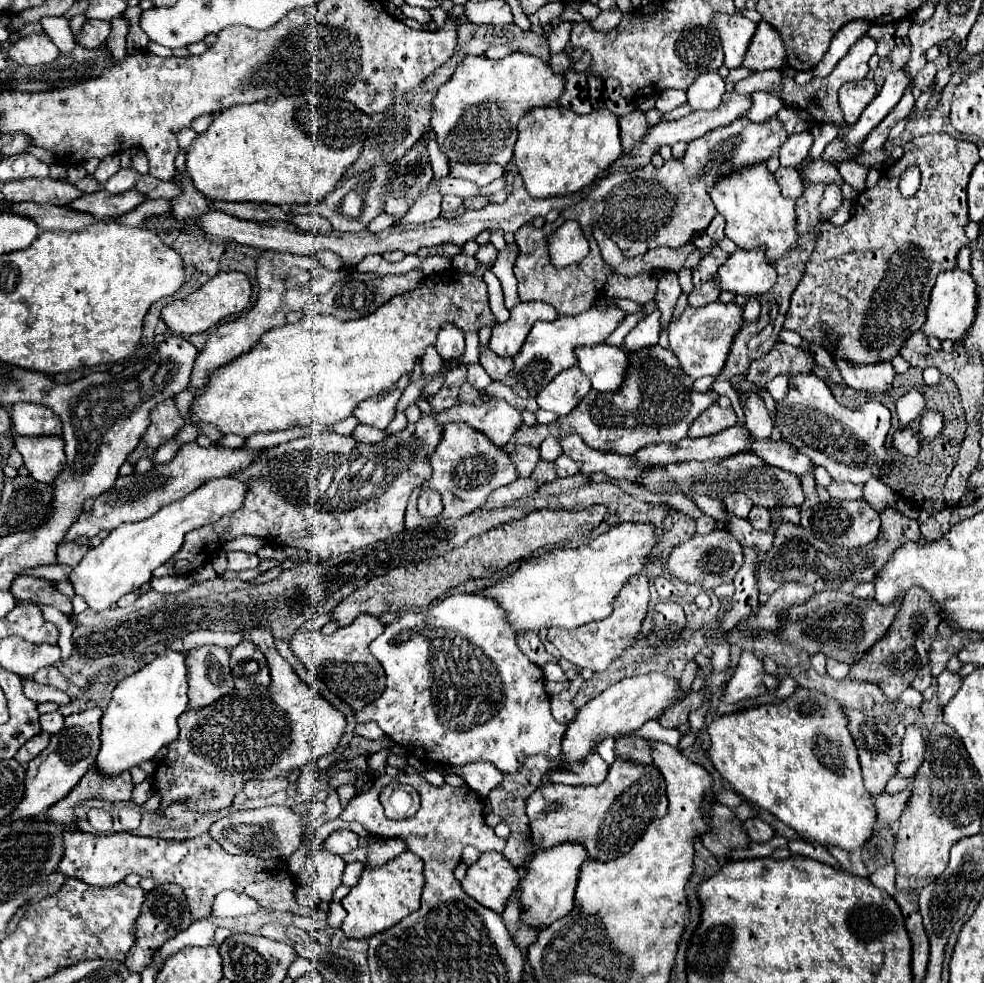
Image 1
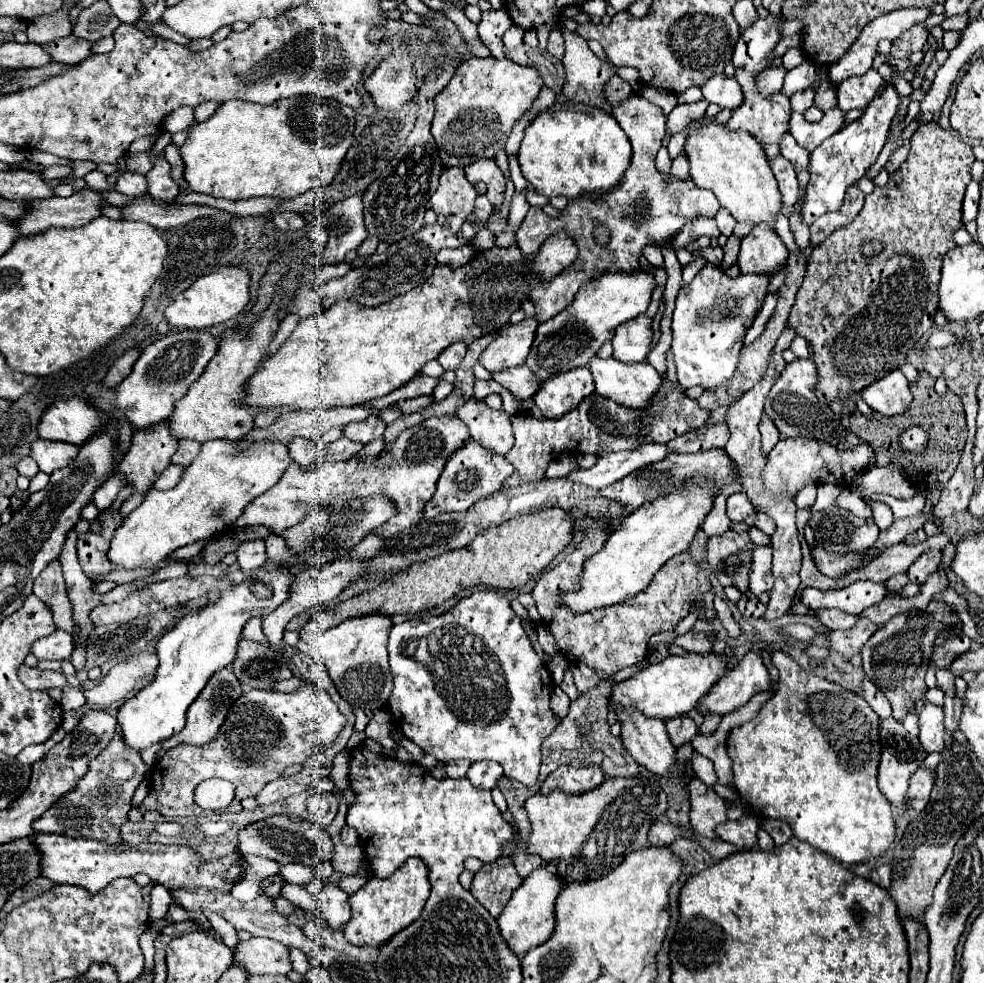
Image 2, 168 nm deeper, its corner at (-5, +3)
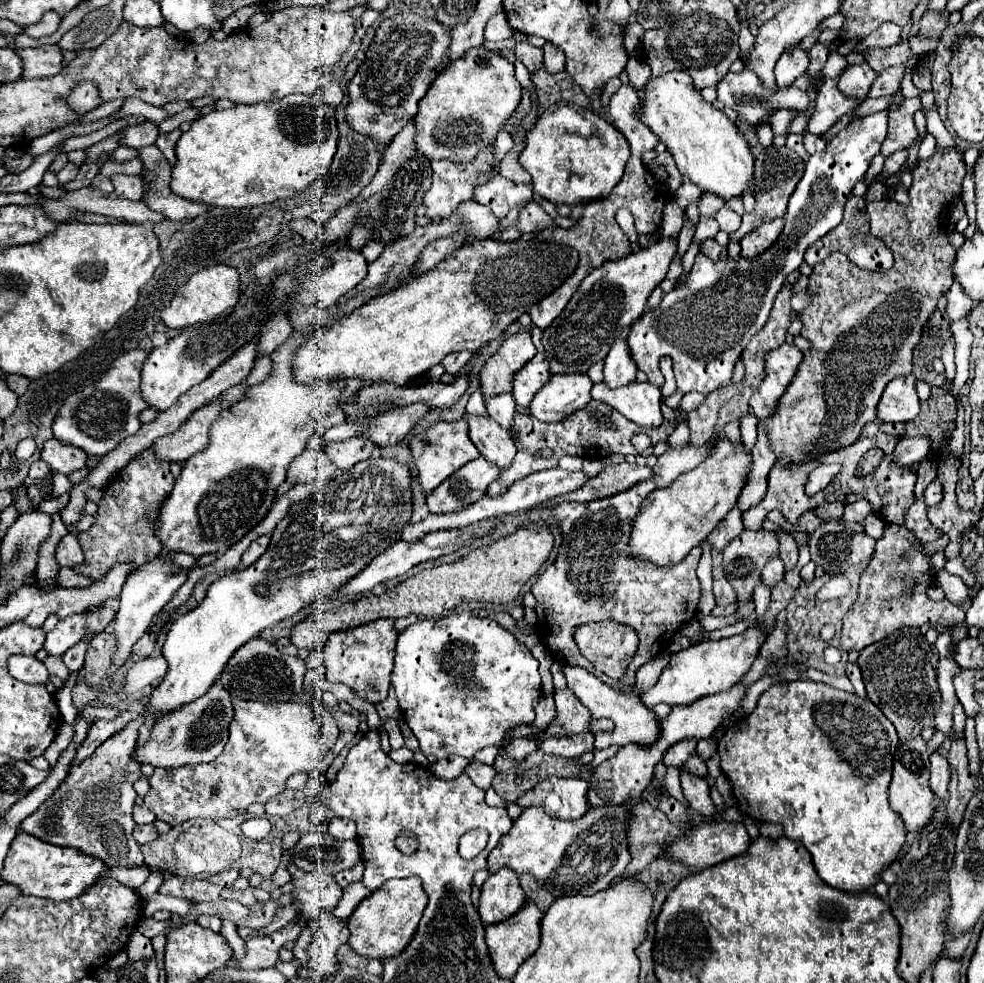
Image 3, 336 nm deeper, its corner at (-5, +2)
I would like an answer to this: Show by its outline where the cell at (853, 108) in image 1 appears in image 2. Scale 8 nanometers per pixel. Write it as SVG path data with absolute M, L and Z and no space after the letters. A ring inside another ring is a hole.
M872 68L868 70L864 76L858 78L848 78L844 82L840 82L838 86L838 108L842 112L848 112L852 108L866 108L872 98L878 94L878 90L882 88L884 78Z

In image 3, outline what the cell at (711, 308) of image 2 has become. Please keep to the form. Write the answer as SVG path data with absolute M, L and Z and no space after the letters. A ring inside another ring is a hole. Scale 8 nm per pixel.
M874 113L862 119L852 121L844 131L840 131L824 149L824 153L816 153L808 159L804 177L800 179L796 191L792 193L788 201L788 211L784 215L784 229L776 243L758 255L756 259L740 257L738 261L726 257L722 261L712 261L704 253L696 255L696 261L682 285L678 285L674 291L664 295L658 309L650 311L646 309L640 319L636 319L630 327L630 333L626 337L630 355L640 371L648 375L648 383L660 387L658 383L658 359L668 355L674 361L674 373L678 391L690 393L712 393L720 385L726 385L732 377L734 365L740 359L742 349L748 345L748 341L766 325L772 303L782 289L788 273L796 271L804 263L804 251L816 243L820 237L824 237L830 229L834 229L842 221L842 209L854 189L854 185L864 177L864 173L870 167L870 161L874 155L880 153L880 145L888 133L888 113Z

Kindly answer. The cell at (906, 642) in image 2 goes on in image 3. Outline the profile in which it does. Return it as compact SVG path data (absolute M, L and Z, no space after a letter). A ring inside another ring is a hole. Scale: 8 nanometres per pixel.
M904 631L904 635L892 635L892 639L862 649L858 665L868 699L894 723L900 741L918 737L924 727L934 729L934 715L940 709L942 697L936 683L936 669L932 669L926 659L924 635L920 631Z

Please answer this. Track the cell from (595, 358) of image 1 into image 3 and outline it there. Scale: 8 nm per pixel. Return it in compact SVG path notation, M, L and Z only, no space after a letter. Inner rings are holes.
M596 383L590 391L592 399L608 403L620 411L626 419L638 423L640 427L660 427L664 417L660 411L660 389L650 383L630 383L628 387L608 389Z

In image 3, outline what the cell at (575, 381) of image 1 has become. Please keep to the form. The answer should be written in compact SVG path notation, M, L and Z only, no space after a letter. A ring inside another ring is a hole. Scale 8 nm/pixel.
M552 375L530 401L530 413L546 423L556 423L586 407L590 401L592 381L588 375Z

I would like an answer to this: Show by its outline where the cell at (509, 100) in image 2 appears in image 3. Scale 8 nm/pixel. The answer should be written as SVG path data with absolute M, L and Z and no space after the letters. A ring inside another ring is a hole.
M478 47L452 61L430 85L418 103L416 149L428 159L472 161L480 147L494 141L502 123L514 113L522 99L522 87L514 77L514 65L496 51Z

